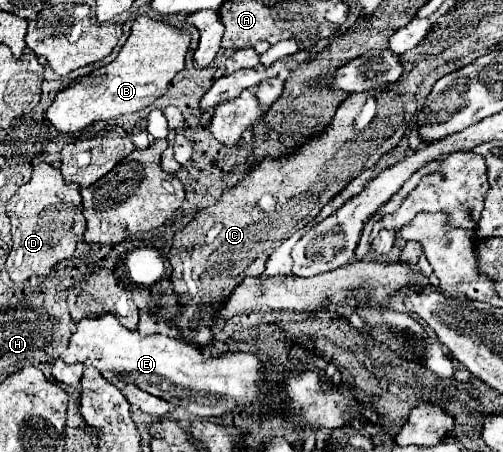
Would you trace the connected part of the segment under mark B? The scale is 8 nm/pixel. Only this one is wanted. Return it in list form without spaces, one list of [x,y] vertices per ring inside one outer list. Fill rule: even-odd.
[[[139,16],[133,22],[131,34],[117,58],[111,64],[101,66],[97,72],[77,78],[65,90],[61,90],[45,116],[59,132],[75,134],[97,120],[111,120],[121,114],[139,112],[167,92],[173,76],[185,66],[187,50],[189,36],[183,30],[167,26],[165,22],[149,16]]]

